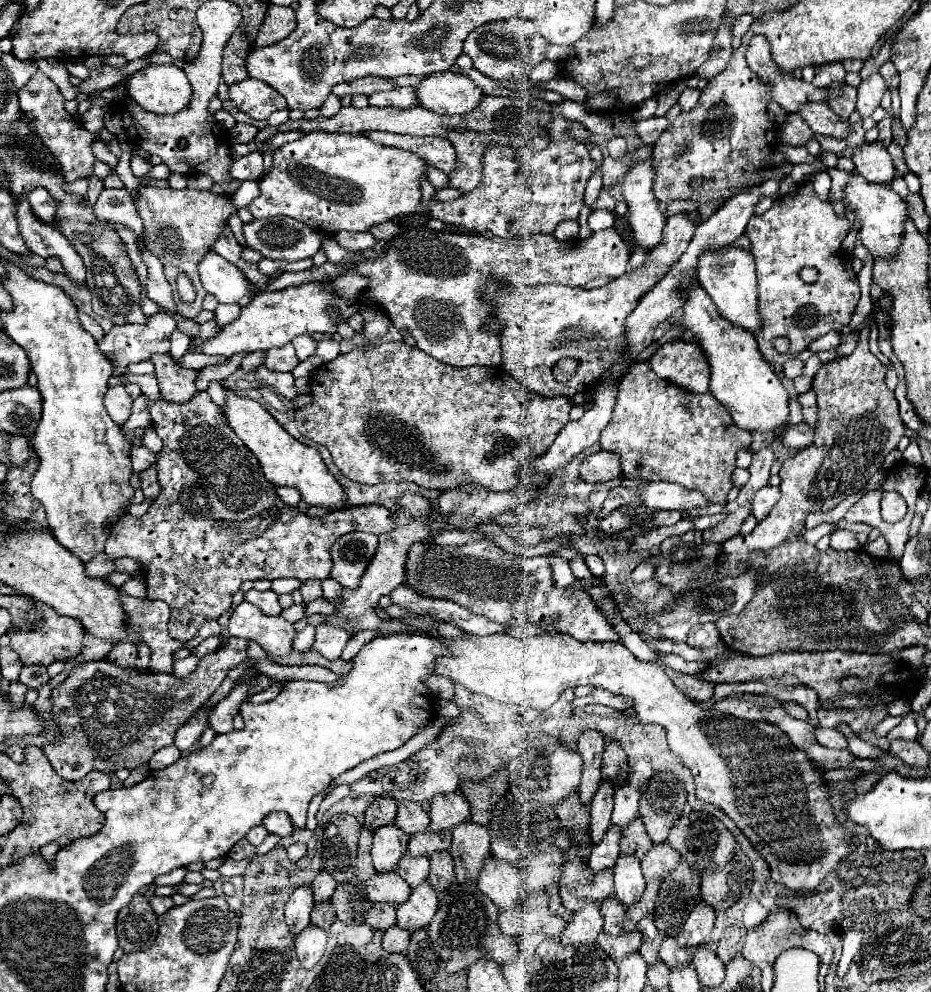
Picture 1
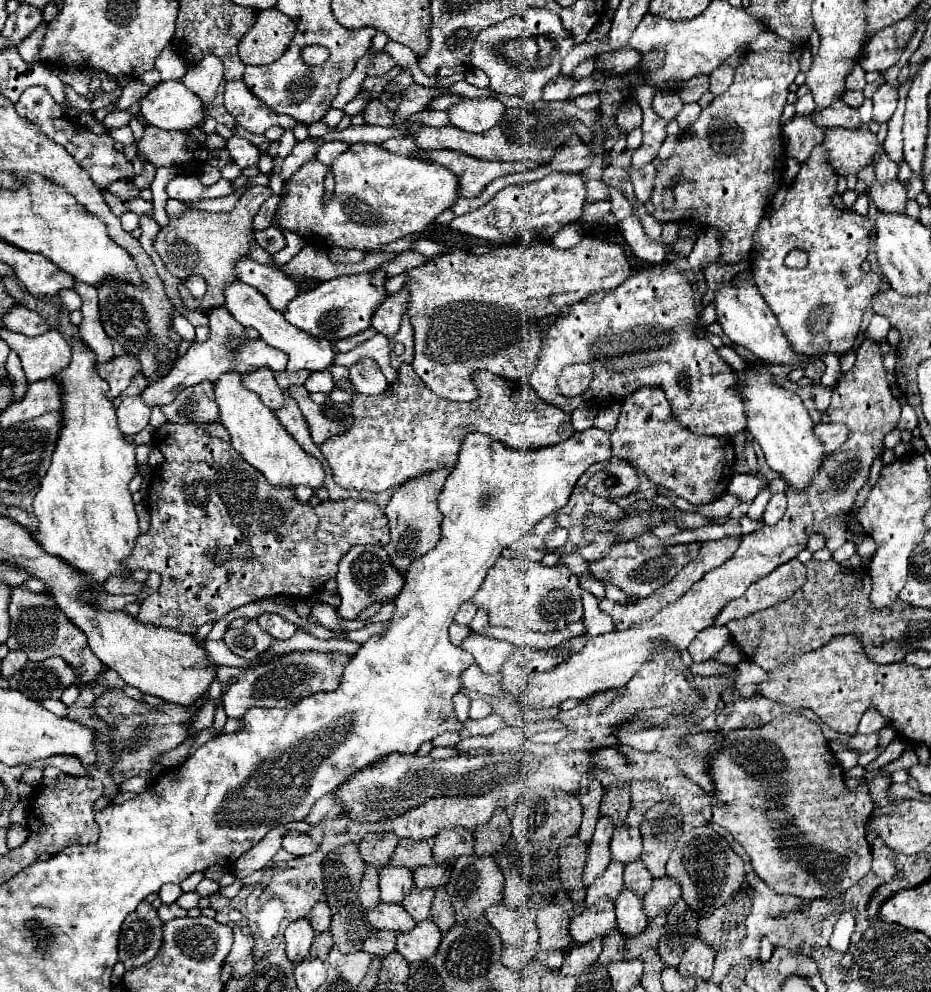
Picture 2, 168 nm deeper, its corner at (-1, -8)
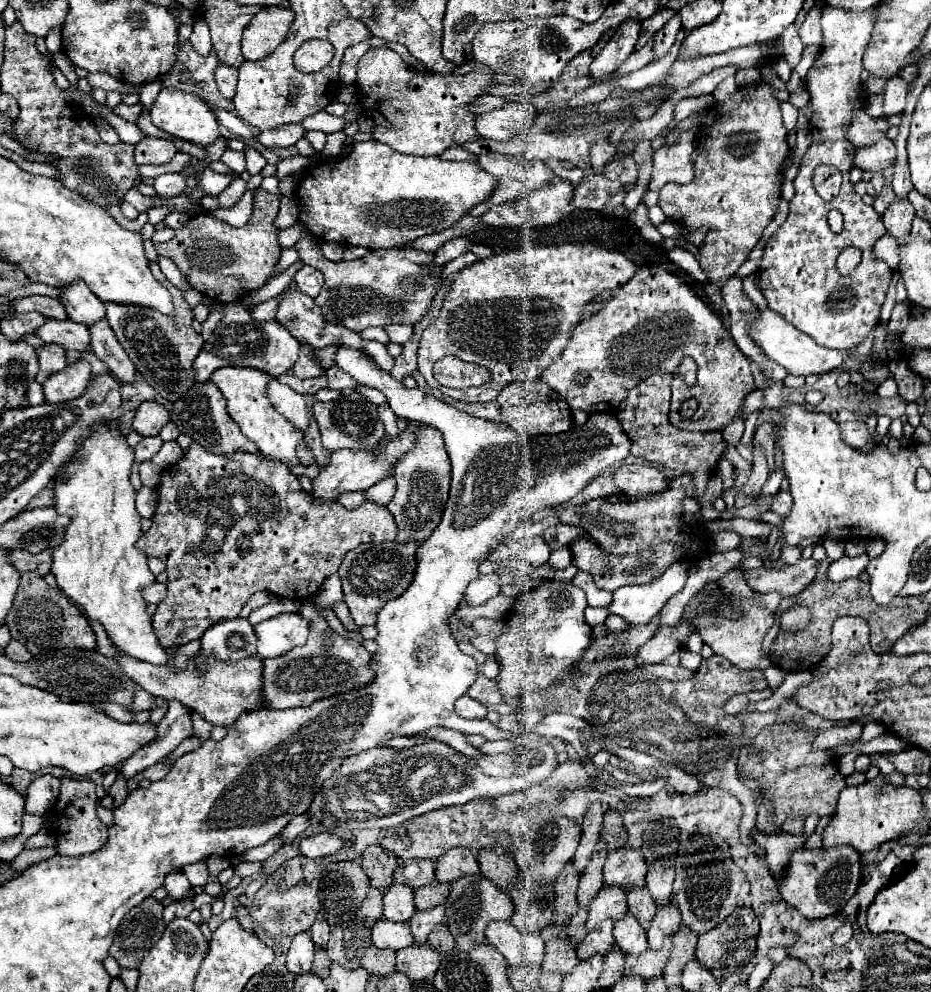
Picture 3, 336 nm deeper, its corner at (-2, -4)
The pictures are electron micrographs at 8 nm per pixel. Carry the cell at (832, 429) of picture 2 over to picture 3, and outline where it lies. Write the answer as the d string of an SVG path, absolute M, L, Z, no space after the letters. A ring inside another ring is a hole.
M845 421L845 423L839 423L839 429L841 429L841 437L847 445L855 447L855 449L861 449L865 447L867 439L869 439L869 431L865 427L865 423L861 421Z

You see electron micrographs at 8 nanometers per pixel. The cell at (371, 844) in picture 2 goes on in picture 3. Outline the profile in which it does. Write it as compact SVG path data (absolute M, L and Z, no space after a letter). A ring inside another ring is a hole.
M371 845L361 855L361 867L367 873L371 885L381 891L393 883L393 871L397 867L397 857L393 853L385 853L385 849Z

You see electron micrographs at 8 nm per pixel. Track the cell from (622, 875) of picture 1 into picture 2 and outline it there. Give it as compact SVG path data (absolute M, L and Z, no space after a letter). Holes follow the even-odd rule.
M624 889L624 893L620 893L620 897L616 899L616 925L624 937L640 935L648 925L642 899L628 889Z

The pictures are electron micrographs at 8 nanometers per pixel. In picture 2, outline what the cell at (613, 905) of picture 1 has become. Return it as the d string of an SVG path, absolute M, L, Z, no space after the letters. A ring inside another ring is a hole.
M614 929L612 935L608 935L604 939L604 949L600 953L600 963L608 965L612 961L620 961L622 951L624 951L624 937L620 937L620 933L616 933L616 929Z

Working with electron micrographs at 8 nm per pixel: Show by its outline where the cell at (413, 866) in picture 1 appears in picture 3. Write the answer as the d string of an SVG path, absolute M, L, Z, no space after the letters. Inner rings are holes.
M437 905L433 909L423 909L423 911L415 911L415 915L411 917L409 925L411 925L411 931L415 935L415 943L425 943L427 941L427 935L439 925L443 923L443 911L445 911L445 905Z

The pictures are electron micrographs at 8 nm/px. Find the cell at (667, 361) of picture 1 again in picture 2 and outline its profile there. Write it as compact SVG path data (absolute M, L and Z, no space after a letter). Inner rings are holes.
M670 259L666 265L654 265L628 277L618 289L612 289L598 303L580 301L568 307L568 313L558 317L558 321L548 329L544 339L544 349L540 353L540 361L530 377L530 385L540 395L542 401L548 401L568 413L582 407L586 401L610 399L610 397L626 397L634 393L642 385L662 387L674 417L682 427L690 429L696 435L712 435L712 437L734 437L746 429L744 403L738 397L738 377L734 369L718 355L718 349L708 339L698 339L698 307L694 301L694 291L684 275L678 269L676 259ZM588 363L594 369L594 379L590 389L578 399L570 399L560 395L558 391L558 375L566 365ZM678 373L688 373L688 385L678 383Z

